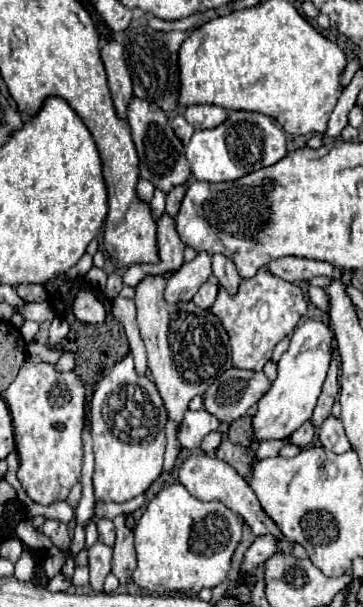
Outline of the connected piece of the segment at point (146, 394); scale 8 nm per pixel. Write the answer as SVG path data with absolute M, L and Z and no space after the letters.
M131 352L99 380L91 398L93 432L93 492L97 502L129 502L143 494L163 472L167 412L149 376L139 376L133 368Z

